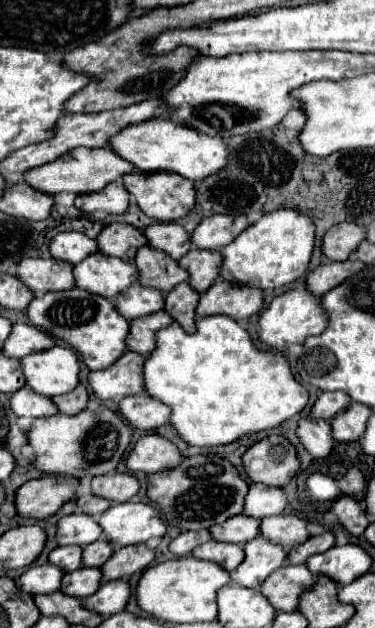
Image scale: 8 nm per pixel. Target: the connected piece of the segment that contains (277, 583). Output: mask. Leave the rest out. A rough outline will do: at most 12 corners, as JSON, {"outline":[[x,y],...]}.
{"outline":[[285,564],[261,584],[277,612],[295,612],[315,582],[305,566]]}

